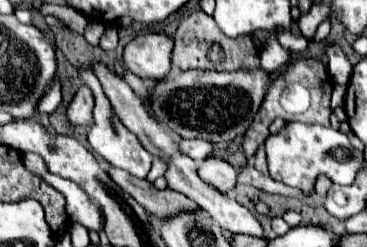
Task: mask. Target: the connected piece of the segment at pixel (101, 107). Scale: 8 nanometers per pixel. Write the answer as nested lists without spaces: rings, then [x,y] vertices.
[[[86,68],[80,70],[80,80],[86,80],[90,90],[94,92],[96,98],[96,106],[94,106],[94,124],[90,126],[88,132],[88,142],[92,146],[94,152],[98,152],[104,160],[108,160],[112,166],[122,168],[126,172],[130,172],[136,178],[146,178],[146,174],[150,172],[150,164],[152,164],[152,156],[144,150],[144,146],[140,144],[140,140],[118,120],[118,116],[114,116],[114,110],[110,108],[110,102],[106,100],[106,94],[102,92],[102,86],[98,84],[98,78]]]

